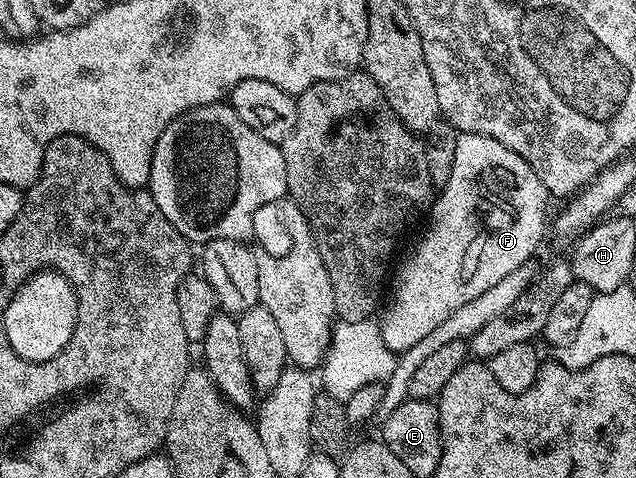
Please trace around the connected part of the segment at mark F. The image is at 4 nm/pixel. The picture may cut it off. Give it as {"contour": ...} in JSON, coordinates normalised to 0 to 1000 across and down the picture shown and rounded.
{"contour":[[[722,278],[717,293],[717,331],[711,345],[711,364],[701,389],[693,391],[692,404],[681,416],[679,429],[673,441],[676,467],[670,473],[670,483],[664,490],[664,500],[651,515],[651,525],[640,536],[632,548],[632,559],[624,565],[616,582],[616,598],[619,590],[619,632],[608,630],[607,659],[597,665],[601,686],[601,709],[612,732],[631,736],[648,728],[648,720],[654,720],[679,695],[679,686],[689,684],[698,669],[704,669],[704,661],[711,661],[711,653],[717,653],[717,644],[728,642],[739,628],[748,628],[748,619],[755,619],[758,611],[767,611],[767,603],[774,603],[774,594],[785,592],[792,586],[792,577],[799,577],[799,569],[811,569],[811,561],[829,554],[835,546],[833,538],[840,531],[840,521],[852,506],[852,487],[862,481],[862,456],[858,464],[858,421],[862,408],[855,385],[849,385],[849,368],[843,368],[843,360],[836,360],[836,351],[819,326],[811,318],[805,318],[805,310],[792,310],[792,301],[786,301],[786,293],[774,293],[759,280],[728,280]]]}

